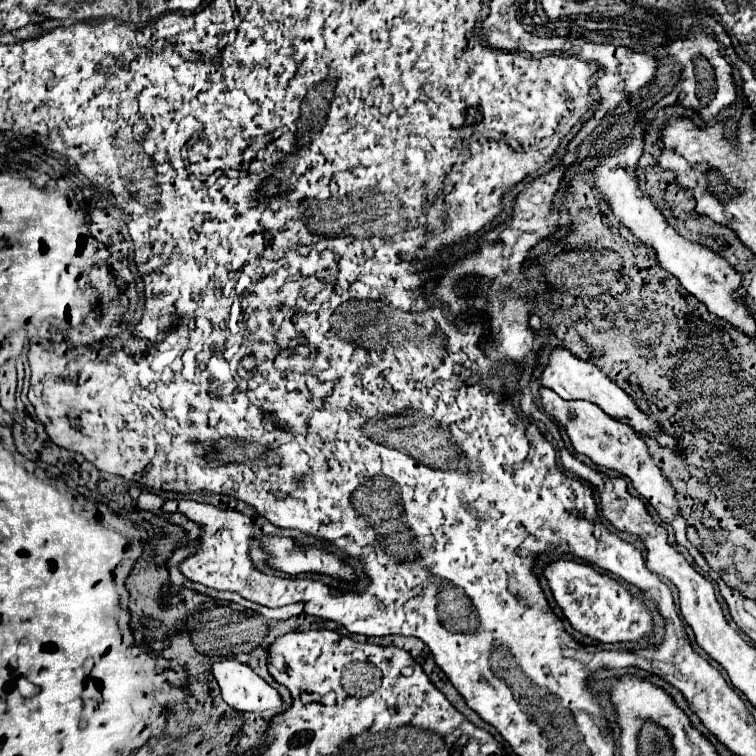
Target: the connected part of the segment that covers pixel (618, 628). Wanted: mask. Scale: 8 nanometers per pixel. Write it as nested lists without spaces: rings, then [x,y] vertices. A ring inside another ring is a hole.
[[[557,559],[543,569],[543,577],[549,583],[555,603],[561,607],[565,619],[575,631],[597,643],[641,641],[651,635],[653,619],[641,597],[635,597],[627,587],[617,583],[605,573],[589,567],[587,563]]]

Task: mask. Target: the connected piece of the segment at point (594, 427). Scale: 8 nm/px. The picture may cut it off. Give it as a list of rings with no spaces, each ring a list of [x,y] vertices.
[[[541,389],[541,405],[543,405],[543,409],[545,409],[547,415],[551,415],[561,427],[565,427],[565,431],[567,431],[567,435],[569,435],[569,439],[571,439],[571,443],[573,443],[573,447],[575,447],[577,453],[587,455],[587,457],[589,457],[595,465],[599,465],[599,467],[613,469],[613,471],[617,471],[619,475],[627,475],[627,477],[631,479],[631,483],[633,483],[633,487],[637,489],[637,493],[643,495],[643,497],[653,505],[653,509],[657,511],[657,515],[661,517],[663,523],[669,523],[669,525],[675,529],[677,543],[683,545],[683,547],[693,555],[695,563],[697,563],[703,571],[707,571],[713,581],[719,583],[719,589],[721,589],[723,599],[727,601],[729,607],[733,607],[733,605],[731,605],[731,597],[733,597],[731,593],[735,593],[735,589],[731,589],[729,585],[725,585],[725,583],[721,581],[719,573],[713,571],[713,569],[707,565],[707,561],[703,559],[703,555],[687,541],[687,535],[685,535],[687,521],[683,519],[681,509],[679,509],[679,503],[675,501],[675,489],[673,489],[671,481],[661,473],[661,469],[653,463],[653,459],[651,459],[651,455],[649,455],[649,451],[647,451],[645,441],[643,441],[639,435],[635,435],[627,423],[615,421],[613,417],[609,417],[607,413],[603,413],[603,411],[601,411],[597,405],[593,405],[593,403],[587,403],[587,401],[565,401],[565,399],[561,399],[555,391],[551,391],[551,389]]]

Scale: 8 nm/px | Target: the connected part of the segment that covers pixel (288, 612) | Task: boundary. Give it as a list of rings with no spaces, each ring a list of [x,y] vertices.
[[[287,605],[287,607],[279,607],[279,609],[269,609],[269,607],[261,607],[255,609],[255,613],[261,613],[269,619],[289,619],[289,617],[295,617],[303,611],[303,605]]]

